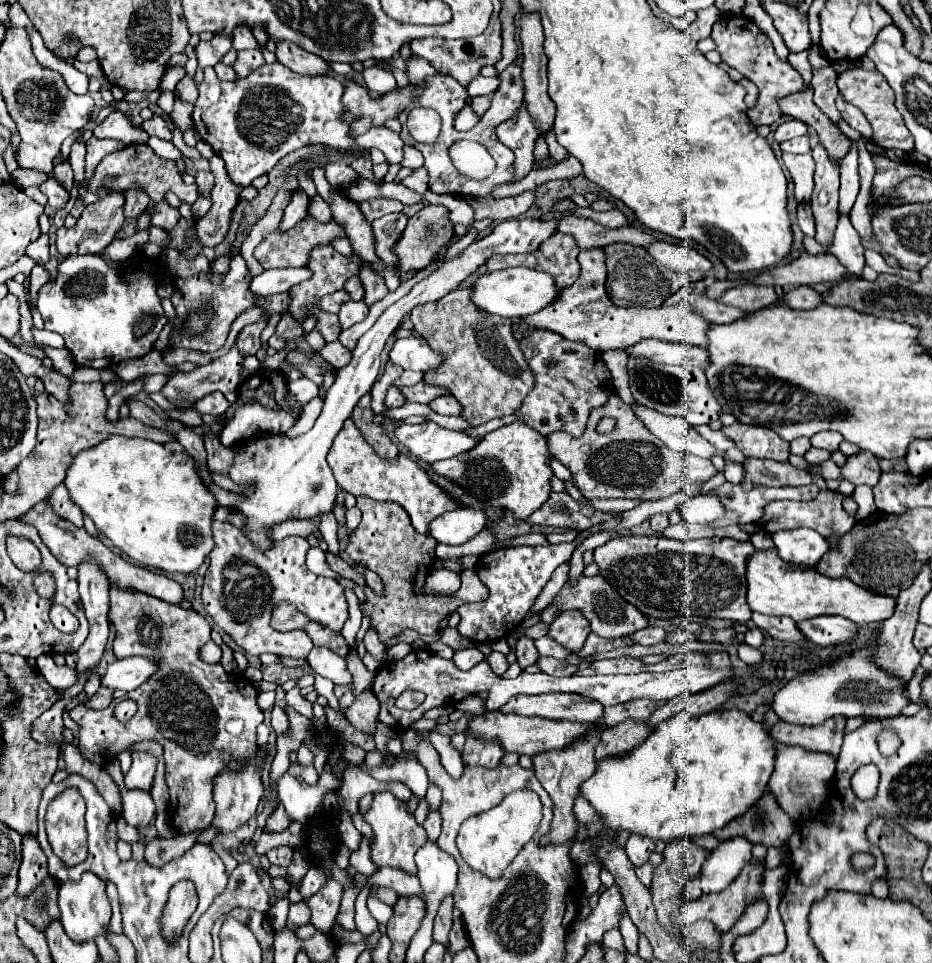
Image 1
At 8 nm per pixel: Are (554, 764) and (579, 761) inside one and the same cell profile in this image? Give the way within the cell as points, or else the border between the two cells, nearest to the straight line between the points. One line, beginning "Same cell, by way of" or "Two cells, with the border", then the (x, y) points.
Same cell, by way of (567, 756)

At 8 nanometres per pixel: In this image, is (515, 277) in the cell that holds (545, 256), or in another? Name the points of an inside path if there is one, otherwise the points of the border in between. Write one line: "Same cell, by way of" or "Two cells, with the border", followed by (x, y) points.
Two cells, with the border (488, 271), (494, 272), (505, 270), (505, 268), (524, 266), (548, 272), (551, 276), (555, 277), (557, 286), (563, 290)

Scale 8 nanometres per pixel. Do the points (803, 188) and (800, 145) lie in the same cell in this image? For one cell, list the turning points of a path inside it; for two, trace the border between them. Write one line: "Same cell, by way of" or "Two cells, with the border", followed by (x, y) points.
Two cells, with the border (783, 153), (791, 153), (798, 155), (810, 153)

